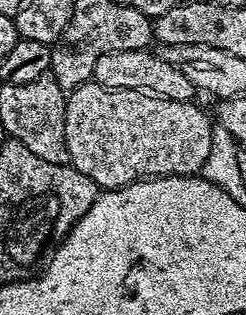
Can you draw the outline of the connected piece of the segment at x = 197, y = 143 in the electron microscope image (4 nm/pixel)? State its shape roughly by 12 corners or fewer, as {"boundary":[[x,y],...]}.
{"boundary":[[93,80],[69,91],[69,165],[102,190],[197,175],[193,101]]}

